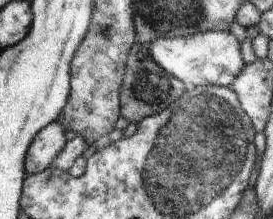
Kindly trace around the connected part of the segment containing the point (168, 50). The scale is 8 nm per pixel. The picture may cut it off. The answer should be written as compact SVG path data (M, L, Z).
M202 31L186 37L158 37L147 44L151 57L186 88L196 85L229 87L246 66L244 49L230 31Z

